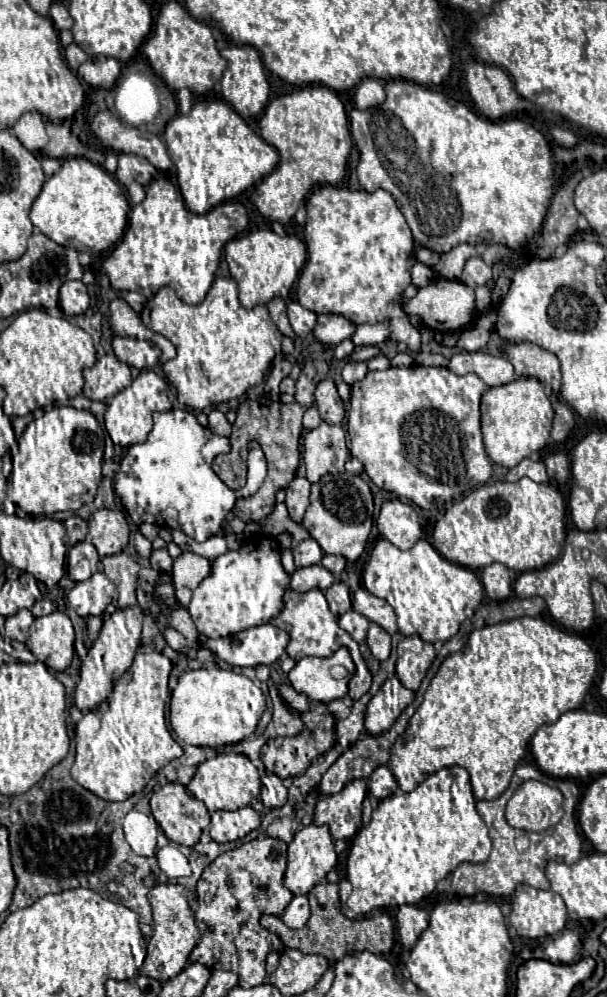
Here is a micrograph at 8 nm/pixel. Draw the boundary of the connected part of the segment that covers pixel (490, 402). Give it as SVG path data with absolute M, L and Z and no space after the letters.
M520 377L512 383L488 387L480 403L484 447L490 459L504 467L514 467L524 457L546 447L552 429L552 405L542 389L542 383L534 377Z

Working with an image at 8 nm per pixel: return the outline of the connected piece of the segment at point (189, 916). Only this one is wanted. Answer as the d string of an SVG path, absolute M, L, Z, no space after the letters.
M174 883L154 885L150 889L148 899L150 899L152 913L154 913L154 923L152 923L154 935L148 943L148 955L144 959L144 969L148 977L158 979L158 981L168 981L186 967L188 955L200 939L200 931L194 923L194 913L188 907L186 889L182 885L174 885Z

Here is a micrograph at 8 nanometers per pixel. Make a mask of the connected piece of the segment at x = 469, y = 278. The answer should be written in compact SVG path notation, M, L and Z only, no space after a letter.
M472 257L466 261L466 267L462 271L462 277L460 281L470 285L470 287L478 287L478 285L484 285L492 279L492 267L484 263L482 257Z

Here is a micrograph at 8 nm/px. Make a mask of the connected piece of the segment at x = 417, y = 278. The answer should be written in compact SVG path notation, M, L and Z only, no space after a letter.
M416 261L414 267L412 267L412 283L418 285L418 287L422 287L422 285L426 285L432 279L434 279L434 271L428 265Z

